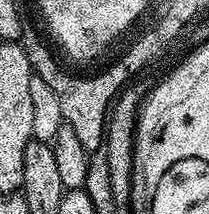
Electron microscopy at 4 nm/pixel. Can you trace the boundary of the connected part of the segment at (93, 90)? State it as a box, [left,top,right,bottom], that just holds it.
[21,36,128,154]

